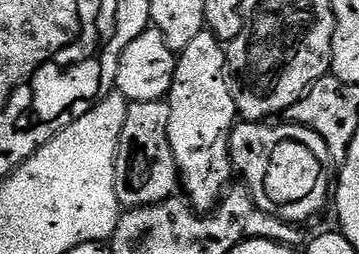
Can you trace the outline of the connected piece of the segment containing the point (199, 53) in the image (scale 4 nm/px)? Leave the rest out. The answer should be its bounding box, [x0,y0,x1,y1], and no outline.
[169,28,237,212]

